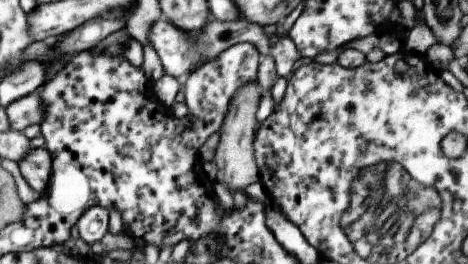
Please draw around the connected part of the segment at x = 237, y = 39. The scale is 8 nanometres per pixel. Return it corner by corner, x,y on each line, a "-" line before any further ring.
160,18
151,26
148,31
148,40
153,51
157,53
162,67
162,72
172,78
190,75
200,65
217,59
221,52
238,43
251,44
260,56
268,55
271,52
273,38
265,36
261,26
249,23
245,19
233,21
217,21
212,18
197,33
190,35
183,30
177,29
173,24
164,18

